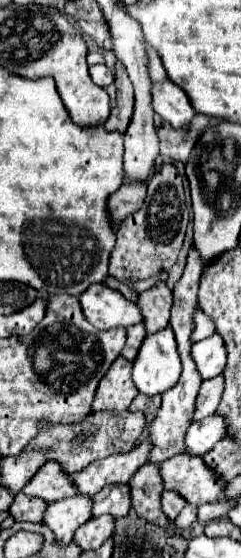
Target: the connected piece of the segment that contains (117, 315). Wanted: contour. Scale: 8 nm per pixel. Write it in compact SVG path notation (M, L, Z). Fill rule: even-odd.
M105 283L91 285L81 297L81 307L91 325L99 329L129 327L143 321L143 313L135 301L129 301L121 291L107 287Z

